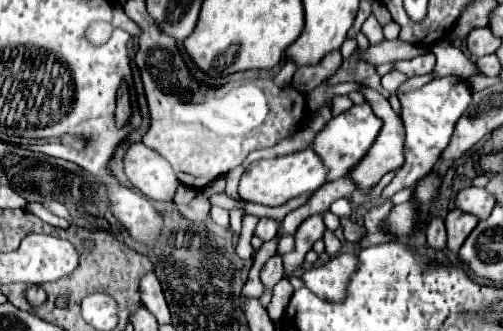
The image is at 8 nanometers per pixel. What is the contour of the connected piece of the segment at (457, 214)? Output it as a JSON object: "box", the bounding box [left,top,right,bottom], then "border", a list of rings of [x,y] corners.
{"box":[446,210,478,252],"border":[[[450,210],[448,216],[446,216],[446,232],[448,232],[446,250],[458,252],[476,224],[478,224],[478,220],[474,216],[470,216],[462,210]]]}

